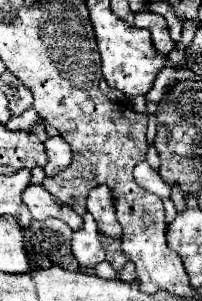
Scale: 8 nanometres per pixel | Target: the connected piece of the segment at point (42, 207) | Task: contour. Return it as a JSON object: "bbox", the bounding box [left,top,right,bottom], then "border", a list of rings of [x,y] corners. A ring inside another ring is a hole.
{"bbox":[22,184,84,230],"border":[[[30,184],[24,192],[22,192],[22,200],[24,204],[30,208],[34,220],[48,220],[48,218],[60,218],[64,220],[72,230],[80,230],[84,220],[82,216],[78,216],[70,206],[66,206],[64,202],[56,200],[44,186],[38,184]]]}

